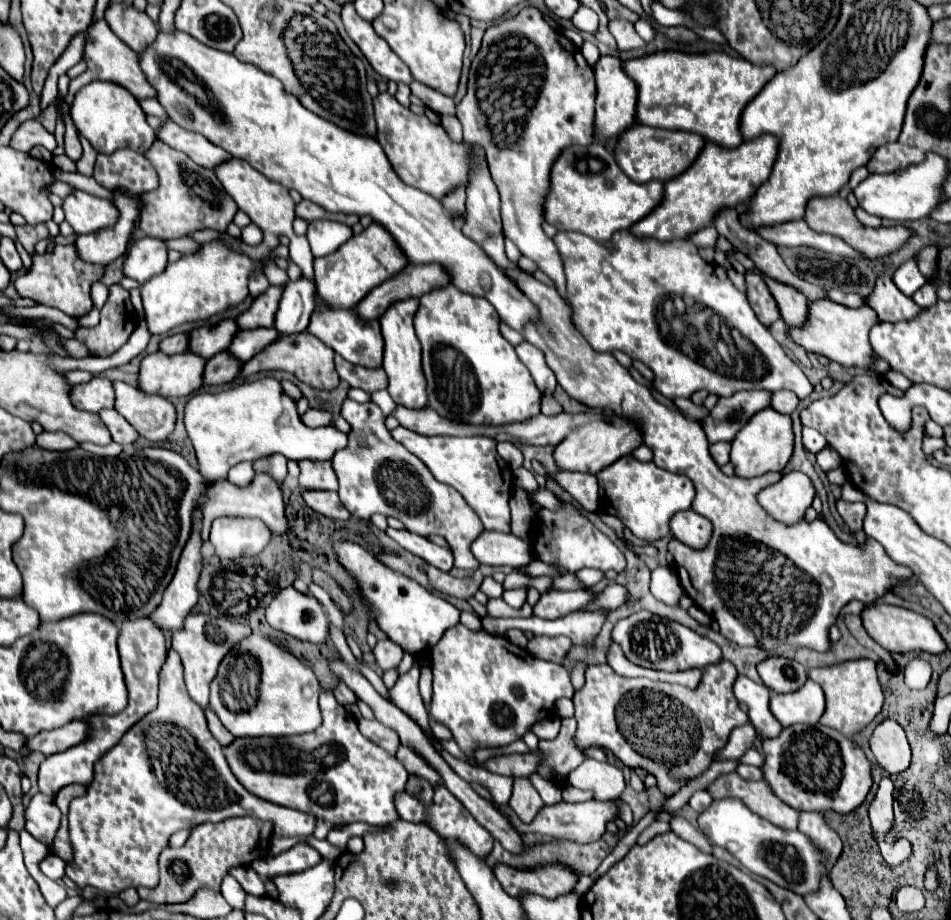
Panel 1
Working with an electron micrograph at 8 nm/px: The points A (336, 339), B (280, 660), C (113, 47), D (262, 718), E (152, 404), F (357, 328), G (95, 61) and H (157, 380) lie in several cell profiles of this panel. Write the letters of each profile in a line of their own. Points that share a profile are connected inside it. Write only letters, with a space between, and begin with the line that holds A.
A F
B D
C G
E
H

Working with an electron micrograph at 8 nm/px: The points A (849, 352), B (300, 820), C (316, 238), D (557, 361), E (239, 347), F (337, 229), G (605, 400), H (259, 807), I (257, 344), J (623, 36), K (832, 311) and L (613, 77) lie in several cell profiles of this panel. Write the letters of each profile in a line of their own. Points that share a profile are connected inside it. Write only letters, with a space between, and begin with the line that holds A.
A K
B H
C F
D G
E I
J
L

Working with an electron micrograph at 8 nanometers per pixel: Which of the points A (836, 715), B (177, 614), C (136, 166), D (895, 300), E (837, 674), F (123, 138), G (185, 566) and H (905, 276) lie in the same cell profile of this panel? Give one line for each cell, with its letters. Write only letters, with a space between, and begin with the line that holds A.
A E
B G
C
D
F
H

